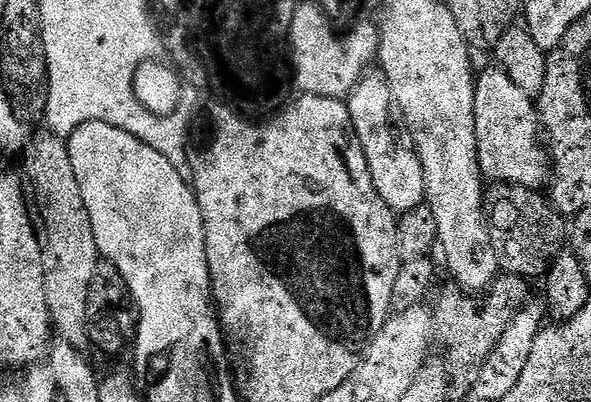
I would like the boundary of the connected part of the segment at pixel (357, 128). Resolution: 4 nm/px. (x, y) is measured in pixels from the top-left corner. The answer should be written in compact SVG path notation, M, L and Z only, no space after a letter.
M372 69L365 73L352 86L352 91L346 96L346 106L352 122L352 130L356 133L356 140L364 150L368 162L368 172L372 178L374 189L382 201L393 213L403 213L421 206L424 198L424 174L420 165L420 158L415 150L403 147L396 140L392 132L392 123L388 120L388 110L393 110L392 94L384 72Z

